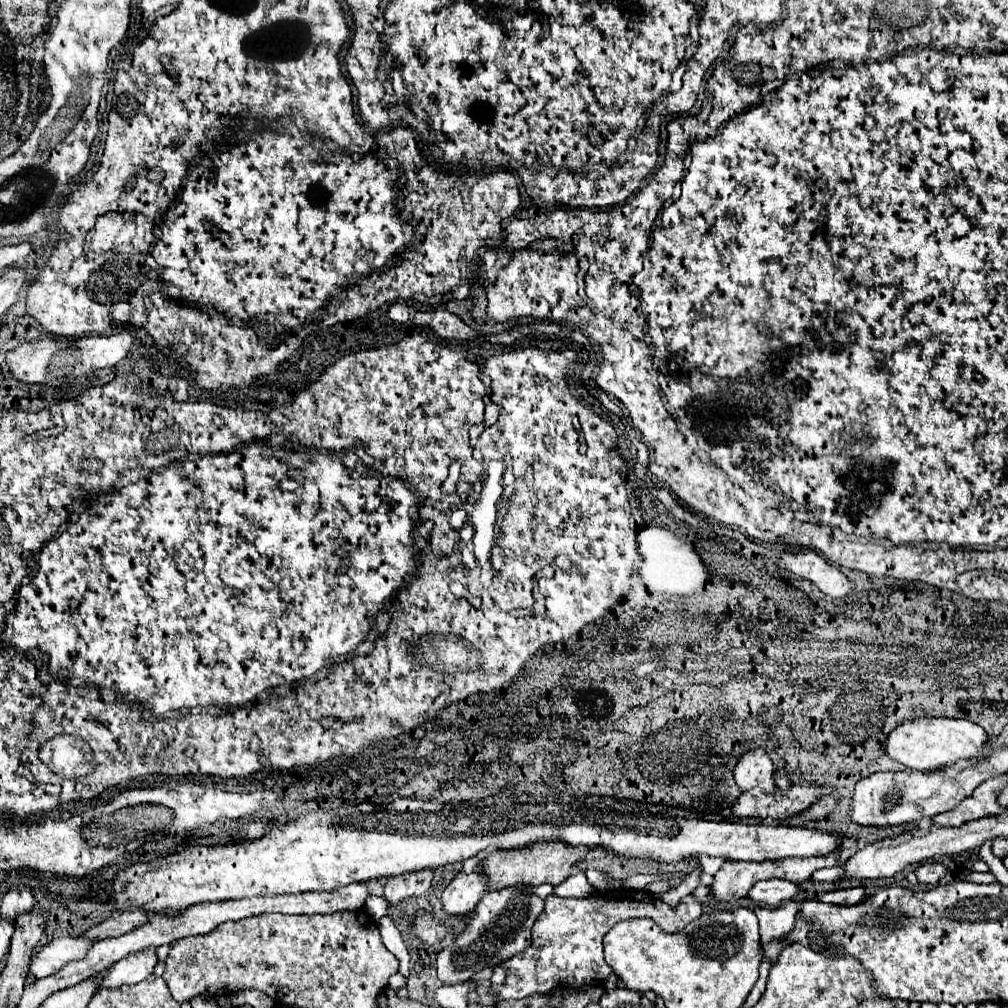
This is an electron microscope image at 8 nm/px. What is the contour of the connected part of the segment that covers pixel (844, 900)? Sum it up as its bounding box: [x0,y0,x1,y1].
[818,888,864,904]

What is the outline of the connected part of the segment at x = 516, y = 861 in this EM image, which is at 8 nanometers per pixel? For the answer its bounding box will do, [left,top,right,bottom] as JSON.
[482,842,590,890]

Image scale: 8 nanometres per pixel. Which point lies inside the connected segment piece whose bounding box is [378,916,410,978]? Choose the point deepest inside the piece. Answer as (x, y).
(393, 941)

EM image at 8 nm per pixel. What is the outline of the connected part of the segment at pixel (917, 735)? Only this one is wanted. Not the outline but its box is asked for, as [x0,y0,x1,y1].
[884,718,986,770]

